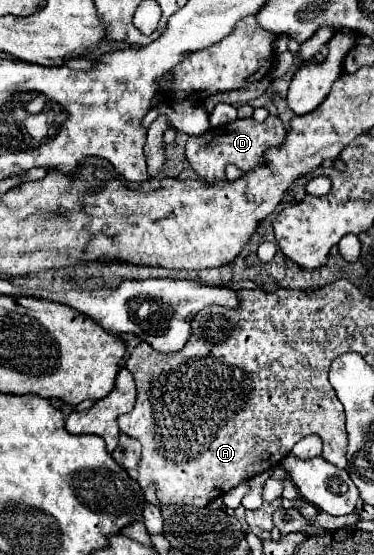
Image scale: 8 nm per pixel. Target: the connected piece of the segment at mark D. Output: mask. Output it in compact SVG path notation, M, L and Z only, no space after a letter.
M268 116L262 124L256 122L254 118L248 120L234 120L230 124L210 128L202 136L192 136L186 144L186 160L190 162L192 170L208 184L216 182L226 182L226 166L234 164L242 172L250 172L258 166L266 166L264 154L270 148L280 148L284 142L286 128L278 116Z

